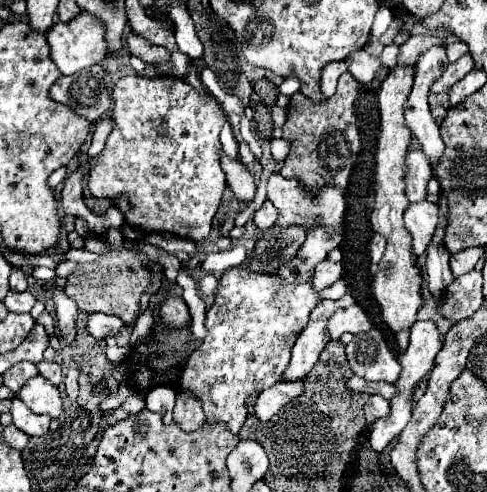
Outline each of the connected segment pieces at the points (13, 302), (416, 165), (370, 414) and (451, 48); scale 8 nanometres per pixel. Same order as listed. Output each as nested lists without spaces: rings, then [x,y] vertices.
[[[9,292],[7,298],[5,298],[5,306],[9,312],[15,312],[15,314],[25,314],[33,308],[35,304],[35,296],[31,292]]]
[[[411,150],[407,156],[407,198],[409,202],[423,202],[427,196],[427,182],[433,172],[423,150]]]
[[[369,396],[367,404],[365,404],[367,426],[371,426],[379,418],[385,418],[387,414],[389,414],[389,402],[383,396]]]
[[[453,42],[453,44],[447,44],[445,50],[447,50],[447,58],[449,58],[449,62],[457,62],[463,54],[469,52],[469,48],[467,48],[465,42]]]

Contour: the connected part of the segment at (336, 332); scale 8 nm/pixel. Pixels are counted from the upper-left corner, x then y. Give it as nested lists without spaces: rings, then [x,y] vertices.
[[[353,304],[349,308],[339,308],[327,322],[327,338],[329,340],[339,340],[341,334],[349,332],[349,334],[361,334],[371,330],[371,320],[367,318],[367,314],[363,312],[363,308],[359,304]]]

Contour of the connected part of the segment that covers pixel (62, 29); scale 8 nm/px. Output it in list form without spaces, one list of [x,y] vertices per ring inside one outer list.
[[[81,12],[77,18],[73,18],[67,24],[63,22],[53,24],[51,30],[47,32],[47,42],[51,46],[51,58],[61,70],[61,74],[75,74],[93,64],[101,64],[109,54],[107,40],[105,40],[105,24],[103,20],[99,20],[89,12]]]

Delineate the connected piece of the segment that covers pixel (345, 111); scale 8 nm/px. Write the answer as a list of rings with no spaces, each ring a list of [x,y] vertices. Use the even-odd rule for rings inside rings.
[[[345,72],[339,76],[337,92],[329,100],[315,104],[311,98],[297,92],[287,106],[289,118],[283,124],[283,138],[291,142],[291,152],[279,172],[283,176],[299,178],[299,182],[303,182],[311,196],[317,196],[327,182],[335,182],[335,186],[343,190],[347,190],[349,186],[353,164],[357,160],[357,154],[361,152],[361,136],[353,110],[353,102],[359,94],[361,84],[349,72]]]

